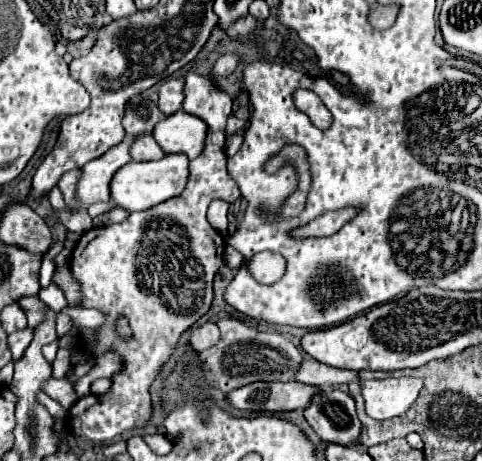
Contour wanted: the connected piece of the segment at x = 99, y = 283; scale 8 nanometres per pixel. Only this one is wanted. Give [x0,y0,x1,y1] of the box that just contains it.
[68,73,240,441]

